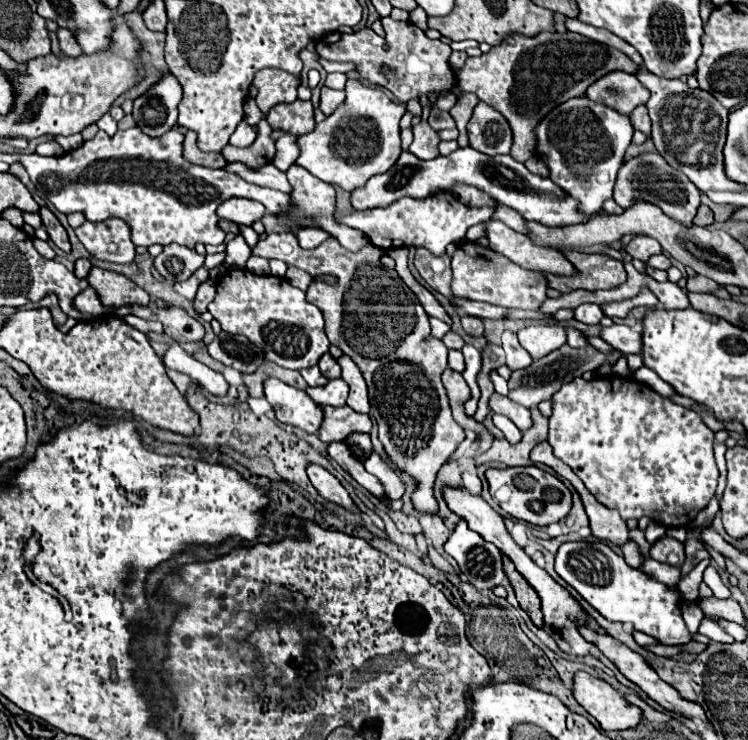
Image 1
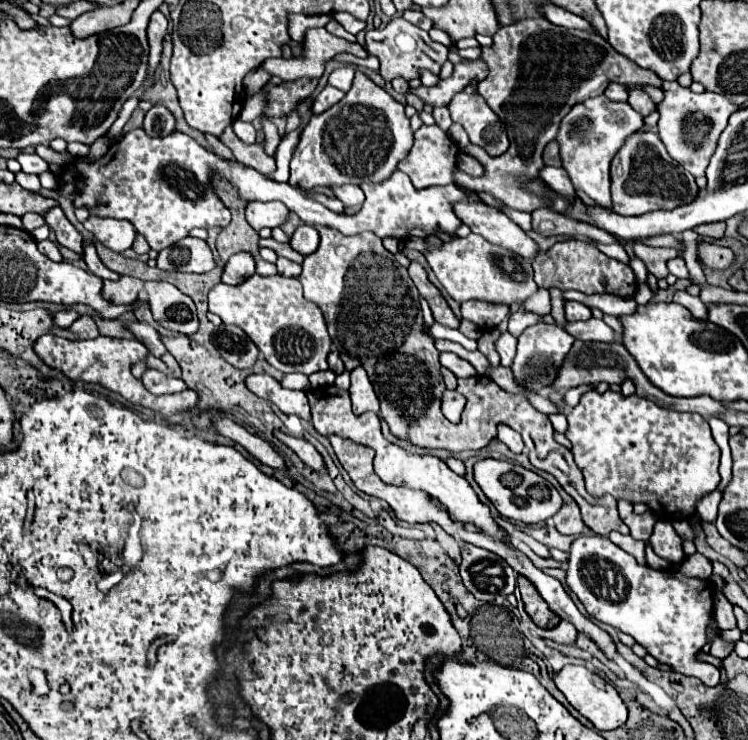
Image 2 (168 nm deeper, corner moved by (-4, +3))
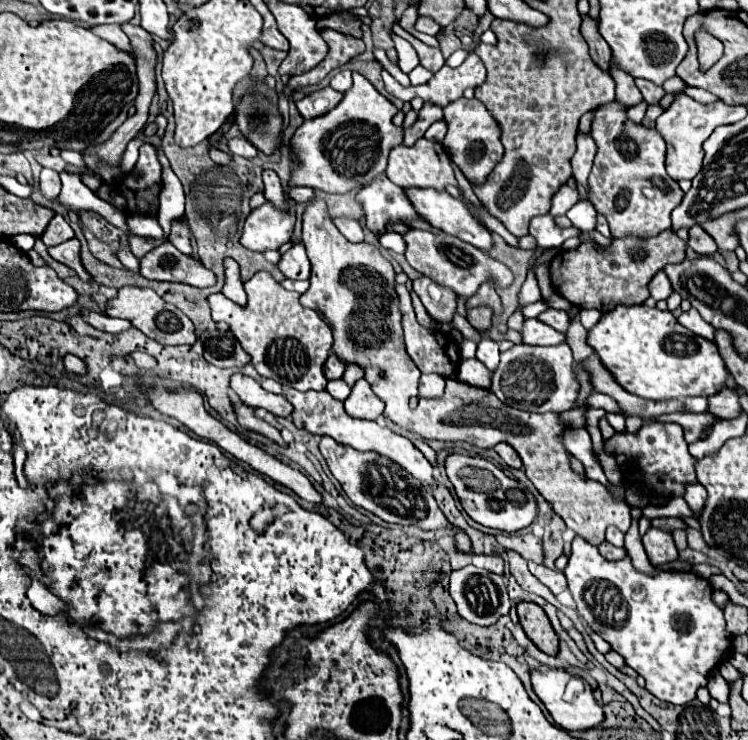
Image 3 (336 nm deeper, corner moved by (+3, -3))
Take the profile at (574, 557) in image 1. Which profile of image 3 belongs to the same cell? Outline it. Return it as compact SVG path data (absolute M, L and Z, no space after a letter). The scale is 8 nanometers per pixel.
M576 537L572 541L572 553L568 557L564 575L580 617L626 659L628 667L636 669L638 675L646 679L646 689L666 703L686 705L692 701L696 697L696 689L706 685L708 675L730 653L732 637L724 631L726 621L722 609L710 599L712 587L704 577L692 571L664 571L656 577L650 577L638 573L628 555L620 561L606 561L598 547L590 545L582 537Z

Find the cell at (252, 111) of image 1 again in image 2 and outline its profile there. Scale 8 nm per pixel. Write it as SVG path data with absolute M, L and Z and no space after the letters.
M263 117L263 131L265 131L265 151L269 157L275 157L275 151L279 147L281 137L277 133L277 127L267 117Z

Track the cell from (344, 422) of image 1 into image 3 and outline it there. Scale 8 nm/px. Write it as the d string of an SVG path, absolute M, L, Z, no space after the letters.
M288 389L284 395L294 405L292 419L294 419L294 425L298 429L306 429L312 435L328 435L328 437L336 439L338 443L354 447L356 451L376 451L376 453L392 459L400 467L404 467L404 471L408 471L422 485L430 487L430 485L436 483L436 479L432 475L432 465L422 455L422 451L418 451L414 447L414 443L408 437L392 433L388 427L378 425L376 421L366 421L366 419L354 419L354 417L350 417L344 411L342 401L334 399L328 391L306 391L306 393L300 393L296 389Z

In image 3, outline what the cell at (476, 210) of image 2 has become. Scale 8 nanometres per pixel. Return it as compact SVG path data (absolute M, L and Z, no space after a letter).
M408 189L406 195L408 199L412 199L412 205L416 207L418 215L430 225L482 251L492 249L492 233L472 217L468 207L460 199L454 199L446 191L434 189Z

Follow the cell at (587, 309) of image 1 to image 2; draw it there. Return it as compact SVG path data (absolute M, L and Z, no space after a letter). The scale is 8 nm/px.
M567 301L565 303L565 319L567 321L587 321L587 319L591 319L591 311L583 303Z

